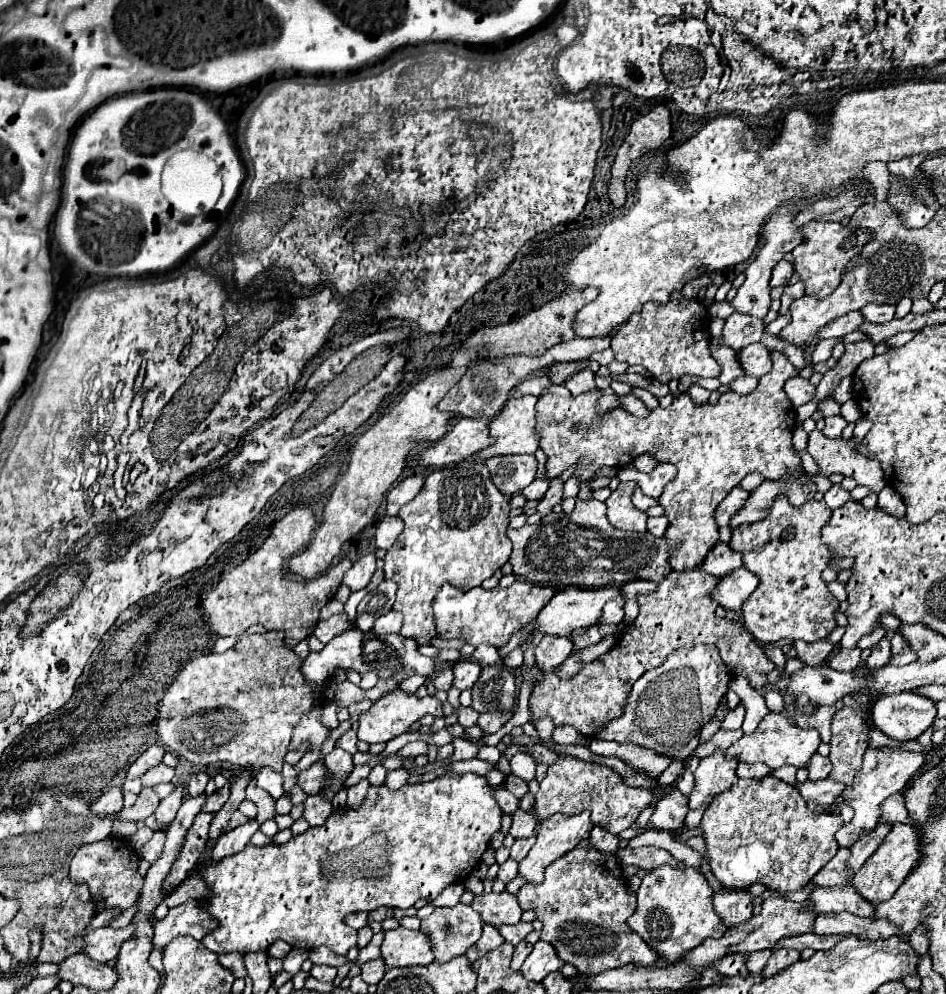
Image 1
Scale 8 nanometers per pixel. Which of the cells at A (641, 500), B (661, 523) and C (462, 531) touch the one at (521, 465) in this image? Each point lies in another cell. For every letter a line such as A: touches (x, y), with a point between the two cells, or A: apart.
A: apart
B: apart
C: touches (494, 482)

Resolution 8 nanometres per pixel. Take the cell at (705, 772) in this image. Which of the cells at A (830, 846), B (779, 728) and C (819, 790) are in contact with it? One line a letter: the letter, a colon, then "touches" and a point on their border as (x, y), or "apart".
A: touches (722, 792)
B: touches (729, 758)
C: apart

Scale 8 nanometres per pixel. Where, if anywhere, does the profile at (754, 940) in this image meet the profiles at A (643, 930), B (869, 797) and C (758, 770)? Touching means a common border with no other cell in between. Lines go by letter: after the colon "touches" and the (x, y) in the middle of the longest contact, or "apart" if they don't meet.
A: touches (703, 941)
B: apart
C: apart

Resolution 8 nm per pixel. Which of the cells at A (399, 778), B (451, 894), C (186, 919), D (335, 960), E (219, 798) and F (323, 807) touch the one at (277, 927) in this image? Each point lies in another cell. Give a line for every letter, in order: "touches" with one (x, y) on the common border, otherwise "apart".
A: touches (395, 789)
B: touches (445, 887)
C: touches (211, 916)
D: touches (329, 948)
E: apart
F: touches (324, 822)

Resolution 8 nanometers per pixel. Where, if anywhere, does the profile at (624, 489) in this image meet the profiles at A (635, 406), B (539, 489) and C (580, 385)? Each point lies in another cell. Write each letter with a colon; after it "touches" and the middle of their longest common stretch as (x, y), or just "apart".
A: apart
B: apart
C: apart

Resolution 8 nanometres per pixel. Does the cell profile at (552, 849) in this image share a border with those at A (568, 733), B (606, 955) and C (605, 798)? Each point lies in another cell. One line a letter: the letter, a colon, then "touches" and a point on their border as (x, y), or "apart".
A: apart
B: touches (548, 865)
C: touches (567, 816)

